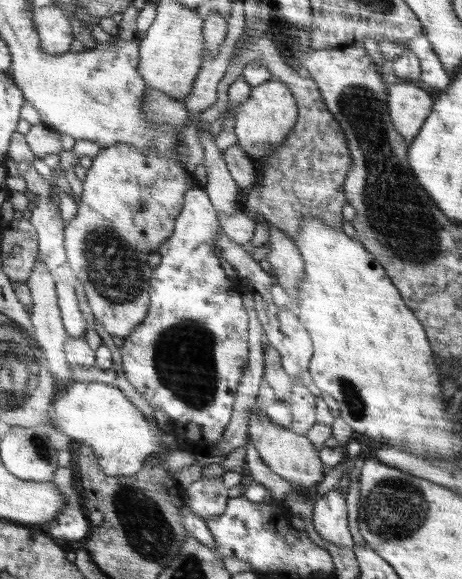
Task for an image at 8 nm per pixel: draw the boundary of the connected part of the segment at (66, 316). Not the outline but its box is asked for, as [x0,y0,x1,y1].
[56,283,87,338]

